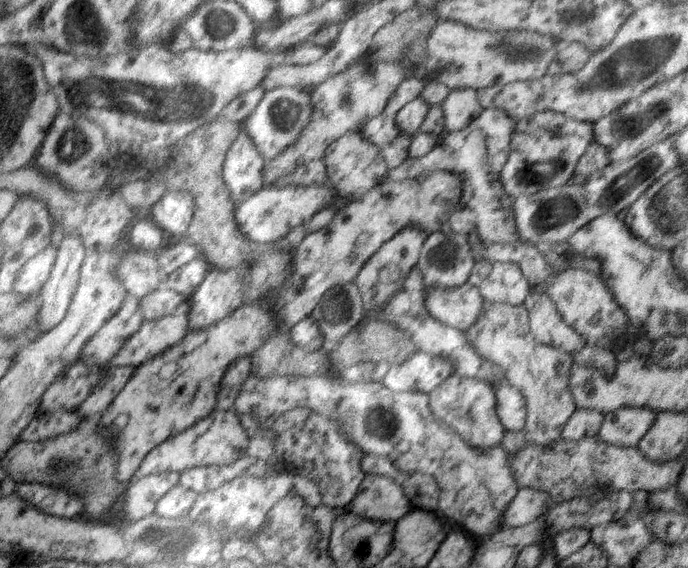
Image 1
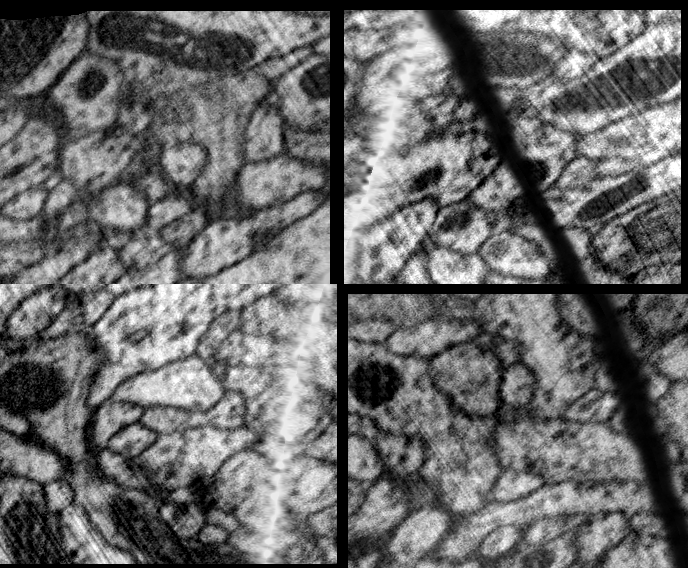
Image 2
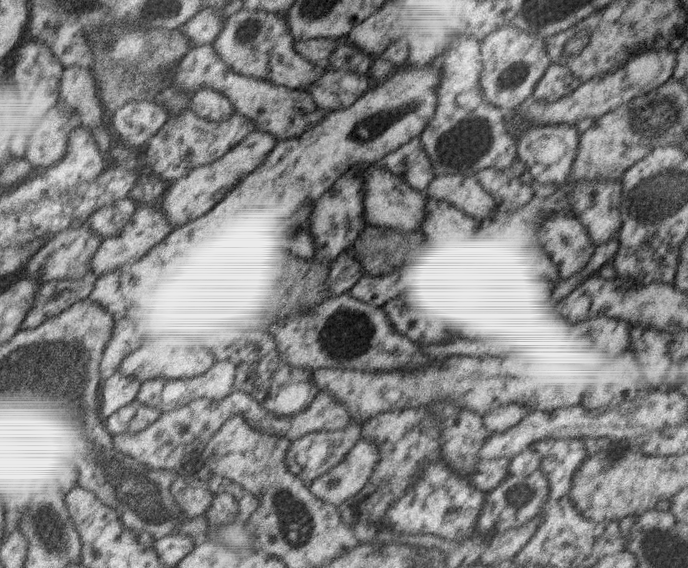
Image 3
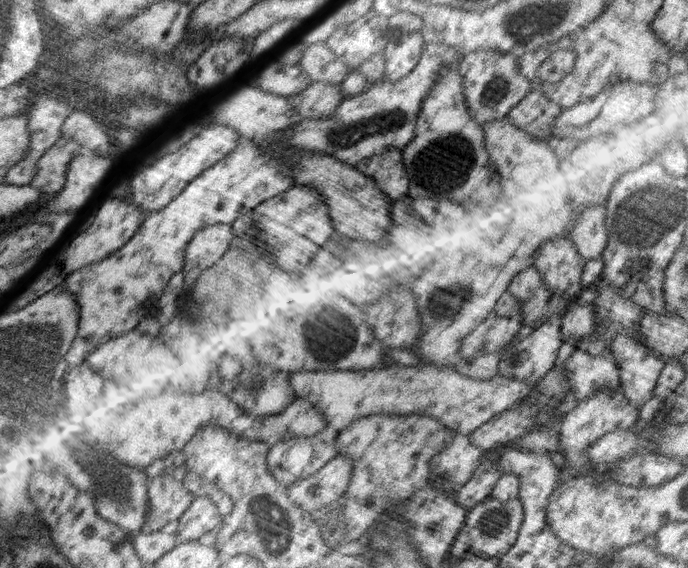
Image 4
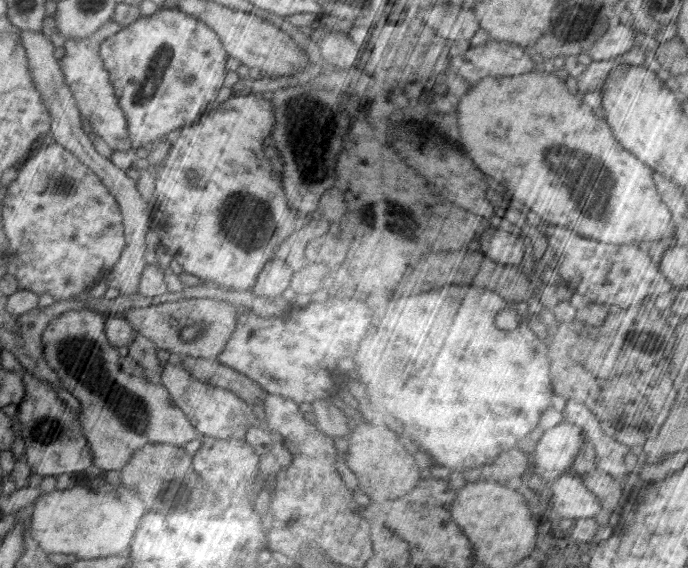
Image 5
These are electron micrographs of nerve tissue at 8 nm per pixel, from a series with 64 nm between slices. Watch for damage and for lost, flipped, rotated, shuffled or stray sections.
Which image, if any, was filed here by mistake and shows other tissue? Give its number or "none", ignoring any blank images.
5

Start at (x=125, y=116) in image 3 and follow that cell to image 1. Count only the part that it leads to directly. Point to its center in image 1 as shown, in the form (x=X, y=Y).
(x=173, y=212)

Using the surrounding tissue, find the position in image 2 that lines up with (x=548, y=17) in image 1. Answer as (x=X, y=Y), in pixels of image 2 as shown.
(x=551, y=26)

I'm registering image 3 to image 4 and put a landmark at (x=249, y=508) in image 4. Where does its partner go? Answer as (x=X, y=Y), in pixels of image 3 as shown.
(x=270, y=503)

